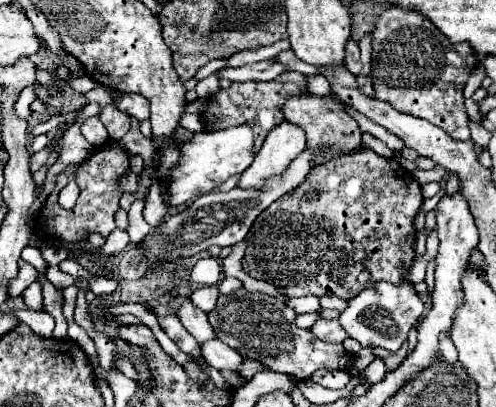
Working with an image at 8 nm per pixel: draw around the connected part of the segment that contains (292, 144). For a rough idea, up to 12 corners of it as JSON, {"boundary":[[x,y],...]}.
{"boundary":[[283,120],[265,138],[239,188],[263,188],[305,150],[305,134]]}

